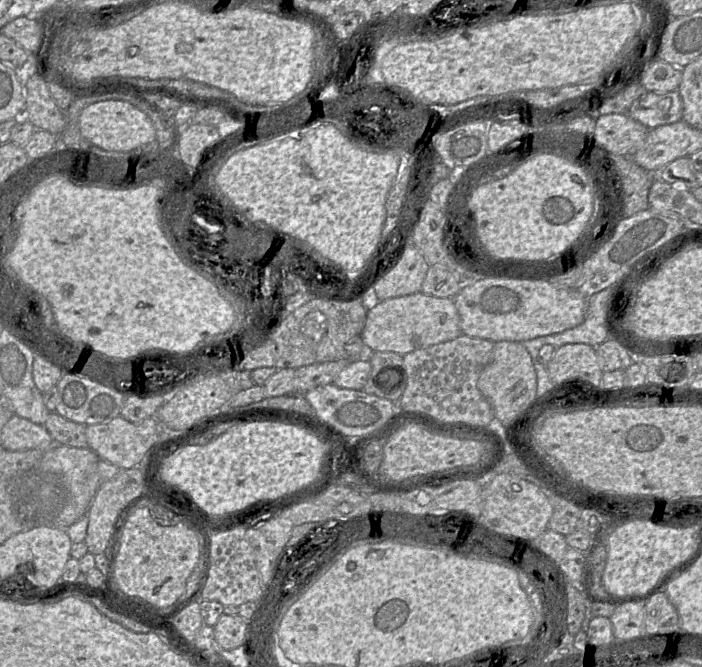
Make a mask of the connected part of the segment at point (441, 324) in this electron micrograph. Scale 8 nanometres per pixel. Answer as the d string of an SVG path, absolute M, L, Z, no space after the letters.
M421 292L380 301L368 310L361 339L373 351L405 355L453 340L462 335L460 317L453 298L437 298Z

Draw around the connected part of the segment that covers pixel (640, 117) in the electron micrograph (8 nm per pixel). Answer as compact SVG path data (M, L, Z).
M677 90L667 93L648 92L635 101L628 113L649 130L682 120L682 99Z

